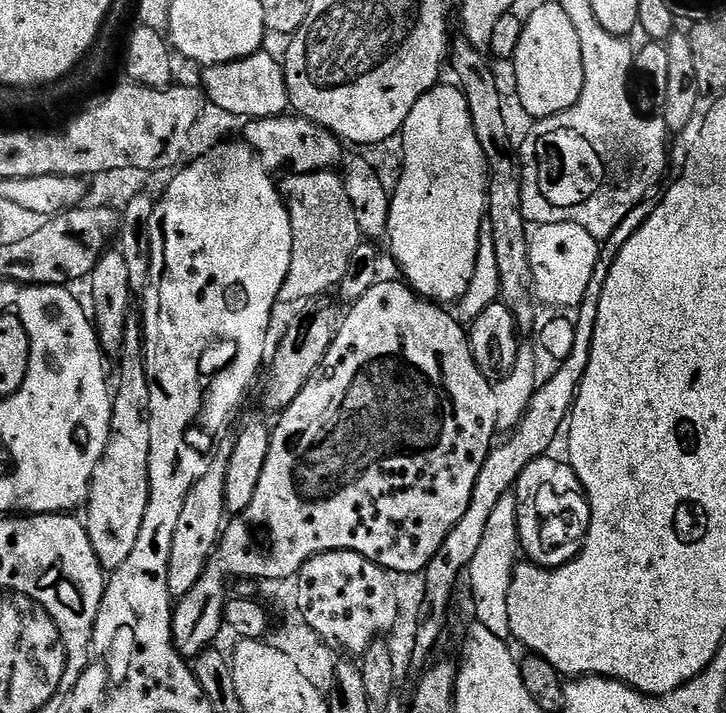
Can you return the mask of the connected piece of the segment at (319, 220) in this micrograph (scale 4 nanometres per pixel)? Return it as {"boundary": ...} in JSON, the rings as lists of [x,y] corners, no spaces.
{"boundary":[[[321,170],[292,174],[282,184],[292,223],[292,256],[286,261],[288,277],[280,291],[280,299],[286,302],[310,302],[331,288],[333,291],[346,274],[354,250],[362,243],[354,202],[350,194],[346,194],[343,179],[334,173]]]}

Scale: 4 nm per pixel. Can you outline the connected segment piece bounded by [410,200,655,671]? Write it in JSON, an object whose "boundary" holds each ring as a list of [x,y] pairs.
{"boundary":[[[650,200],[639,204],[622,220],[617,230],[614,230],[614,234],[601,245],[598,262],[595,263],[594,273],[590,276],[586,294],[583,295],[583,300],[576,310],[578,318],[575,317],[574,320],[575,340],[570,356],[559,363],[557,367],[559,369],[545,383],[543,381],[537,387],[520,423],[511,431],[512,436],[504,444],[500,445],[499,443],[489,452],[482,470],[479,471],[478,480],[474,484],[470,506],[467,507],[461,521],[451,528],[450,534],[446,536],[446,541],[442,542],[437,554],[434,554],[434,558],[424,569],[422,573],[422,579],[424,579],[424,607],[420,610],[420,624],[414,634],[414,644],[410,656],[410,664],[414,669],[421,671],[427,665],[426,660],[444,630],[448,608],[458,578],[460,576],[461,579],[477,549],[481,547],[490,514],[492,514],[501,498],[515,487],[516,480],[521,476],[522,470],[531,461],[547,455],[552,450],[550,448],[559,432],[561,435],[564,423],[571,413],[576,391],[585,376],[586,367],[589,366],[590,346],[593,344],[594,326],[597,324],[598,305],[601,301],[602,289],[606,284],[606,277],[610,274],[610,267],[621,252],[622,246],[647,222],[654,208],[655,203]]]}

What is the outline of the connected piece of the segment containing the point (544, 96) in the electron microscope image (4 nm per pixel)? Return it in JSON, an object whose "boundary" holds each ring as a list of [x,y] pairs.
{"boundary":[[[559,2],[540,4],[526,16],[518,50],[510,63],[516,71],[516,97],[533,121],[562,114],[578,102],[584,85],[582,45],[578,42],[574,22],[570,22],[570,14],[562,10]]]}

